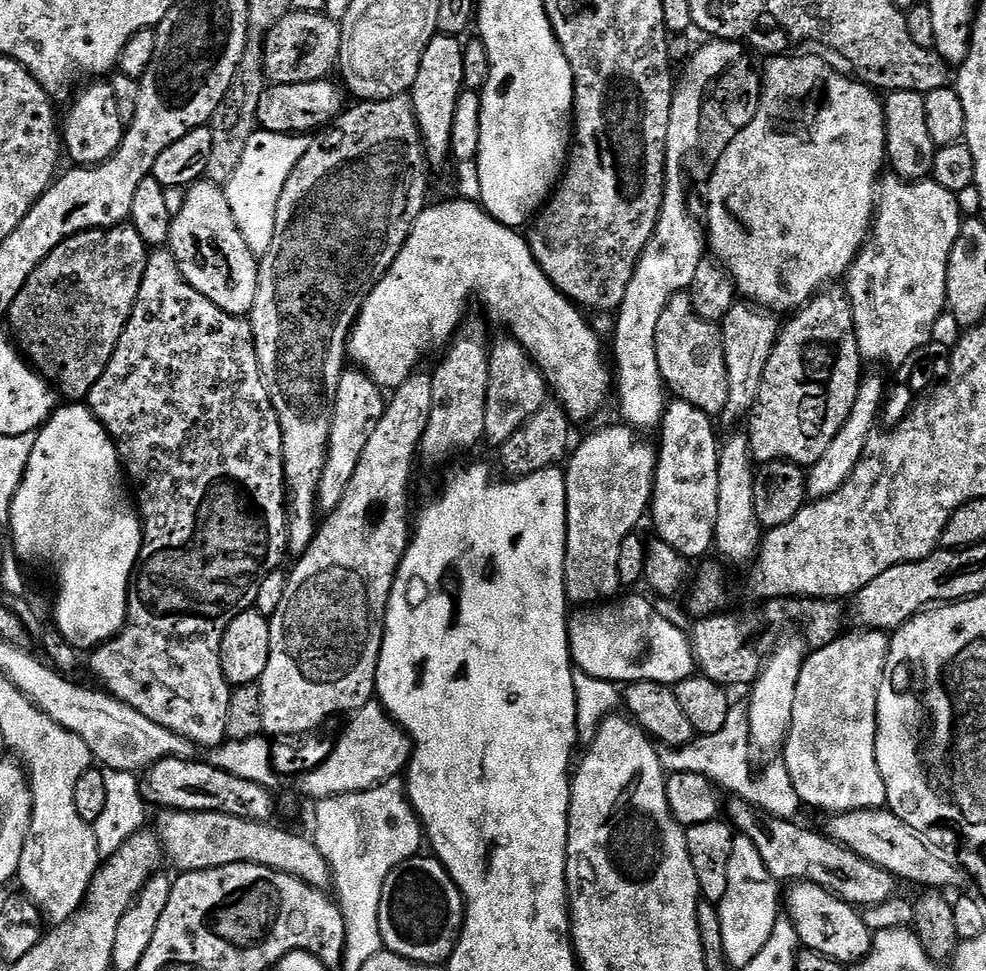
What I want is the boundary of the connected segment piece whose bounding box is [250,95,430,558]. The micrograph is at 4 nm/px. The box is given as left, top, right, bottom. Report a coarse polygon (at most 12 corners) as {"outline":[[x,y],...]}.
{"outline":[[407,95],[294,166],[250,323],[284,394],[288,552],[316,536],[348,336],[428,188]]}

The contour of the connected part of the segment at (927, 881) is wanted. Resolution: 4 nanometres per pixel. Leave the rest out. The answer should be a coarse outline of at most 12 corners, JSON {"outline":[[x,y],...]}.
{"outline":[[890,810],[827,817],[829,840],[924,890],[966,873]]}

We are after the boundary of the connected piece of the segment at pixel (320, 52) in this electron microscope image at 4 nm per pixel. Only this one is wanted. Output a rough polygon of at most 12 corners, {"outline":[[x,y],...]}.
{"outline":[[293,9],[264,39],[276,85],[327,79],[339,63],[337,19]]}

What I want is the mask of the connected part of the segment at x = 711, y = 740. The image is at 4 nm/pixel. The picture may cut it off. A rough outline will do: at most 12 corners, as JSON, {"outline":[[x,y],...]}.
{"outline":[[747,703],[717,734],[660,752],[665,773],[702,774],[759,811],[793,820],[802,805],[782,762],[757,780]]}

